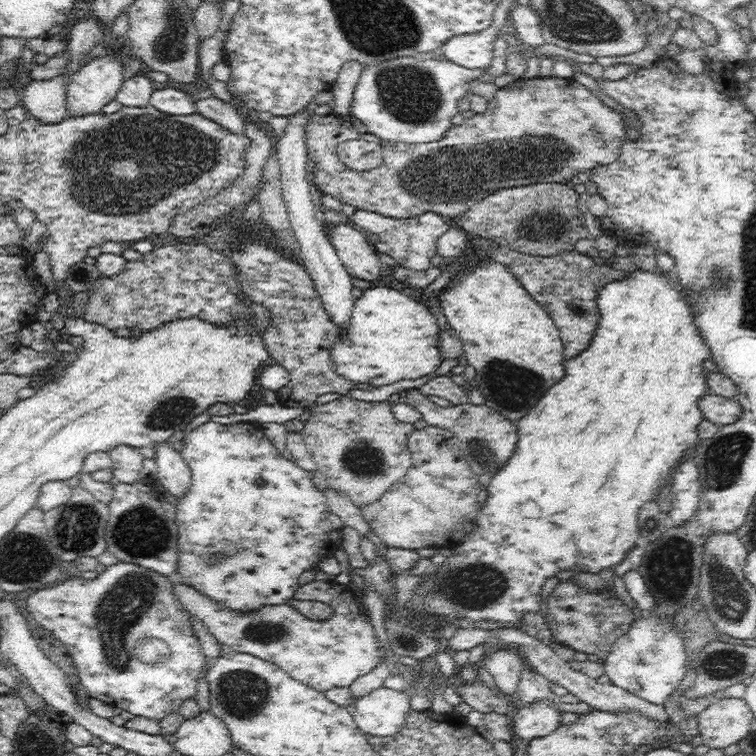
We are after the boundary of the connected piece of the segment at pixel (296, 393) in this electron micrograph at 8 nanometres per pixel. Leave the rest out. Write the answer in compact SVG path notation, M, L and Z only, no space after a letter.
M222 224L220 228L202 236L200 242L210 249L222 251L236 267L236 279L244 296L262 304L271 314L271 325L263 332L264 345L271 362L282 366L290 374L290 382L278 390L278 403L287 408L310 409L319 396L327 393L349 395L354 382L337 374L331 358L333 345L339 340L340 329L326 314L326 309L315 289L314 281L302 262L285 258L267 245L252 242L246 230L236 230Z

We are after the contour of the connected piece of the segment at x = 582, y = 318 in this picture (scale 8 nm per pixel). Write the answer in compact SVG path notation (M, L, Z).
M480 237L472 239L473 253L480 255L484 261L496 261L510 269L522 283L524 289L534 300L543 305L560 334L564 348L564 359L574 358L592 342L594 330L598 328L599 308L597 298L600 289L616 279L625 279L631 272L614 270L606 264L594 264L588 254L579 251L565 251L554 256L530 255L500 246L497 242Z

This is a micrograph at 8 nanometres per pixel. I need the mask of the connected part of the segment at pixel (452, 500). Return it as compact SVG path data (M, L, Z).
M427 425L409 433L408 449L411 454L411 466L408 473L390 486L382 496L368 506L362 507L362 514L387 547L418 550L424 547L457 547L466 533L476 526L478 516L478 494L480 494L479 477L474 474L460 448L460 440L452 431Z

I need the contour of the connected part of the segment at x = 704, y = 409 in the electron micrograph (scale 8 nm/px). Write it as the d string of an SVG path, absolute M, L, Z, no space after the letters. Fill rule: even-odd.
M706 394L699 403L700 411L720 428L735 423L742 418L743 406L736 397L725 398L717 395Z

